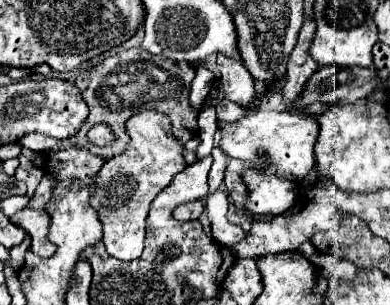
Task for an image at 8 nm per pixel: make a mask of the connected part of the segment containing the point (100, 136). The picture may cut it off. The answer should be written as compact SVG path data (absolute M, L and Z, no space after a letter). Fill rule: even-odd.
M97 124L97 126L93 126L93 128L89 130L89 140L91 140L93 144L97 144L97 146L109 146L109 144L113 144L113 134L111 134L109 126Z

